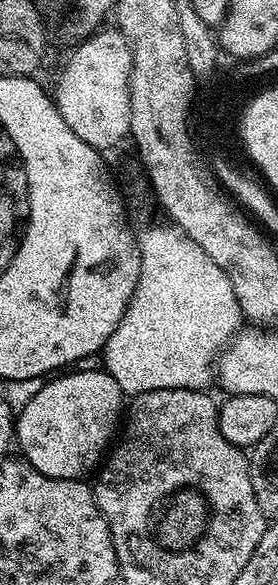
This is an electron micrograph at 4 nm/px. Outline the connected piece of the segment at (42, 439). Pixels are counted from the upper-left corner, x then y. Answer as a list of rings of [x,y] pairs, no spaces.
[[[70,370],[47,379],[40,394],[36,394],[36,398],[32,398],[32,402],[28,402],[28,406],[24,406],[16,418],[16,444],[17,447],[18,444],[22,447],[21,455],[32,467],[40,470],[40,474],[48,474],[61,480],[77,480],[85,477],[85,472],[92,471],[94,467],[95,471],[99,467],[104,453],[111,447],[119,431],[120,421],[124,416],[124,394],[120,386],[116,386],[116,378],[109,376],[105,370],[74,371],[78,370]]]

